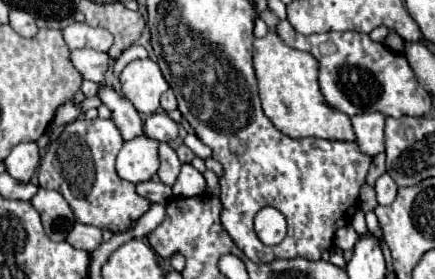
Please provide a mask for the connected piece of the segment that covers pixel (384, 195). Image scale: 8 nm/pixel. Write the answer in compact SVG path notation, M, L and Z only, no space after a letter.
M385 173L375 181L375 193L377 193L377 201L379 205L391 205L397 197L397 183Z

